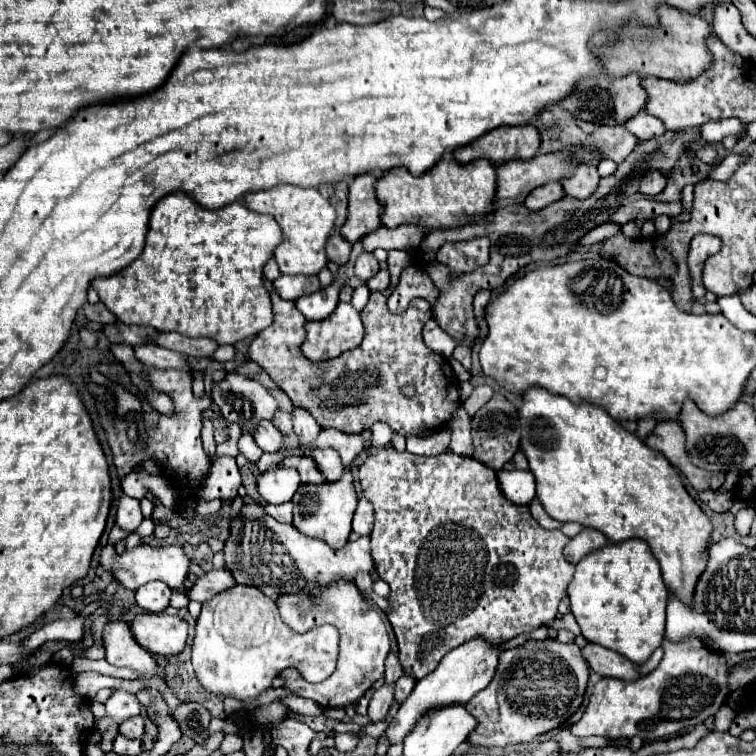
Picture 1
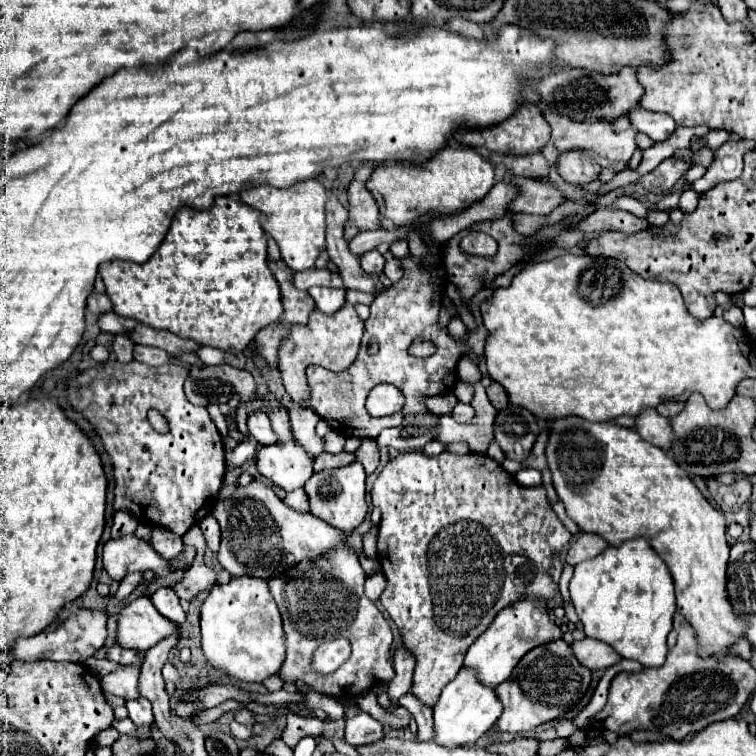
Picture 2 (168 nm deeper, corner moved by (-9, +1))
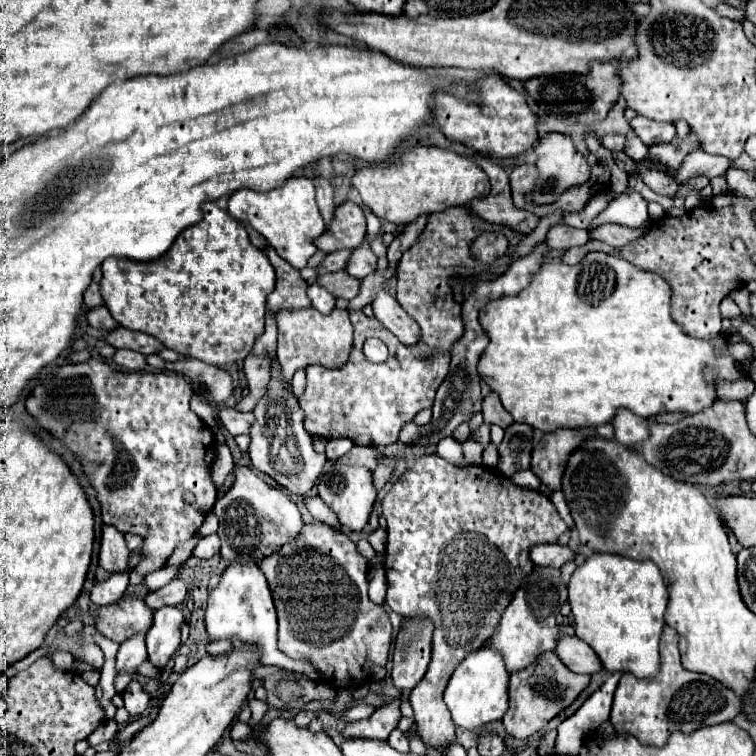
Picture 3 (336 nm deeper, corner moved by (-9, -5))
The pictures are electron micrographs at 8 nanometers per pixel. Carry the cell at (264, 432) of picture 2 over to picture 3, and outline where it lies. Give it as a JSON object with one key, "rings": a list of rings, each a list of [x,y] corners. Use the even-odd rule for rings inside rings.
{"rings":[[[223,407],[219,413],[219,419],[223,423],[223,427],[231,433],[231,435],[249,435],[251,425],[255,423],[255,417],[251,413],[239,413],[235,409]]]}

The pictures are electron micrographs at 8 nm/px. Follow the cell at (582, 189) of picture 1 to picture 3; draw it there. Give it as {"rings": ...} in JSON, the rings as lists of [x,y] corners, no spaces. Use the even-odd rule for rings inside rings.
{"rings":[[[551,133],[543,139],[539,139],[539,143],[535,145],[535,153],[537,153],[537,169],[539,169],[539,183],[537,183],[537,189],[533,193],[533,199],[537,203],[551,203],[555,201],[555,197],[567,189],[567,187],[573,187],[573,185],[583,185],[589,181],[591,177],[591,167],[587,163],[587,159],[575,149],[573,141],[565,135],[559,135],[559,133]]]}

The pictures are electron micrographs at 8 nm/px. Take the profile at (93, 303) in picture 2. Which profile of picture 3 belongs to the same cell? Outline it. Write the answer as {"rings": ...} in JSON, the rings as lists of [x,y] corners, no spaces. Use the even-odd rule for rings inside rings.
{"rings":[[[91,283],[87,287],[87,291],[85,291],[85,305],[87,305],[87,309],[95,309],[95,307],[103,305],[103,297],[99,293],[99,285],[97,283]]]}

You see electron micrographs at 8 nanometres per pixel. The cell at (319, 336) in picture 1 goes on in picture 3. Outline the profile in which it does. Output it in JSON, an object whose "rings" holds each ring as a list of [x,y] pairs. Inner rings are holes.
{"rings":[[[313,307],[293,313],[279,311],[275,321],[279,329],[277,361],[281,365],[285,383],[291,383],[293,373],[309,365],[325,365],[327,369],[339,369],[349,361],[349,353],[353,347],[353,325],[345,309],[333,309],[329,315],[323,315]]]}

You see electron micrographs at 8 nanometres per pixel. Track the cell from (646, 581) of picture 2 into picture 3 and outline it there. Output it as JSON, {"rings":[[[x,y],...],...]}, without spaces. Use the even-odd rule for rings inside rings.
{"rings":[[[593,553],[571,575],[569,605],[575,617],[575,635],[593,647],[607,671],[629,671],[641,679],[659,673],[659,641],[665,627],[663,615],[667,609],[667,587],[663,583],[659,567],[651,559],[635,561],[613,553]]]}

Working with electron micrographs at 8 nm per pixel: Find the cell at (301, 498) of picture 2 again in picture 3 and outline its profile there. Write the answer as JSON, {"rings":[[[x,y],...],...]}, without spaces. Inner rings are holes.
{"rings":[[[305,497],[303,501],[305,501],[309,513],[311,513],[317,521],[327,523],[327,525],[331,525],[331,527],[337,527],[337,529],[341,531],[339,523],[337,523],[337,517],[333,517],[333,511],[329,511],[329,507],[327,507],[319,497]]]}

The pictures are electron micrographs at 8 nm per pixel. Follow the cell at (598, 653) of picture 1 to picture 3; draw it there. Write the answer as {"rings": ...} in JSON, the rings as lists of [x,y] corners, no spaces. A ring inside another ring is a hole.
{"rings":[[[561,633],[561,639],[557,643],[555,653],[571,671],[589,673],[589,675],[603,671],[603,663],[597,657],[597,653],[579,637],[569,637],[569,635]]]}

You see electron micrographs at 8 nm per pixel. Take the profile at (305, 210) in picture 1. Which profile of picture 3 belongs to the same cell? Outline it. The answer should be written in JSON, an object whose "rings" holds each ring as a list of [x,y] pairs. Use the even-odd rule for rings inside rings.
{"rings":[[[293,177],[285,187],[267,191],[267,193],[257,193],[249,189],[235,191],[229,199],[229,209],[227,209],[237,221],[249,223],[255,231],[259,231],[269,245],[277,251],[281,259],[285,259],[289,265],[295,269],[305,269],[309,259],[317,253],[315,239],[323,235],[325,223],[321,219],[321,213],[315,203],[315,185],[307,177]]]}

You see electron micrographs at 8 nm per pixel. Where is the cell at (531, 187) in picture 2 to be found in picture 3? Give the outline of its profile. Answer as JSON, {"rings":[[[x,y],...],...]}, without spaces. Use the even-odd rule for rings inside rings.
{"rings":[[[465,149],[465,155],[473,155],[491,181],[491,193],[485,199],[477,199],[477,203],[469,203],[469,209],[485,221],[501,223],[501,225],[507,225],[521,233],[531,233],[537,227],[539,217],[535,213],[531,213],[529,209],[515,207],[509,177],[503,171],[503,167],[487,161],[485,157],[477,155],[471,149]]]}

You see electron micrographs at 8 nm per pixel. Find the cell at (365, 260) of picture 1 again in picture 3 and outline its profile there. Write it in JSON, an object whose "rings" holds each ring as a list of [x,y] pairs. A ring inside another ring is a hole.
{"rings":[[[363,243],[363,247],[357,247],[353,251],[353,259],[349,259],[347,273],[355,279],[365,279],[369,273],[373,273],[377,267],[377,257],[373,255],[369,243]]]}

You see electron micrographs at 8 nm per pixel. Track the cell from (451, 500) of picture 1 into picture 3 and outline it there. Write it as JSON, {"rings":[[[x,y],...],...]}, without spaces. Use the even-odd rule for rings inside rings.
{"rings":[[[423,455],[415,459],[415,465],[393,483],[381,501],[381,515],[387,521],[385,603],[403,619],[433,621],[429,669],[409,695],[415,711],[417,733],[427,747],[445,747],[445,743],[455,741],[455,727],[449,719],[449,709],[443,703],[443,691],[453,671],[469,653],[483,647],[489,633],[497,627],[505,607],[511,603],[515,591],[533,573],[535,563],[529,557],[531,549],[539,543],[557,543],[569,527],[561,521],[557,509],[545,493],[517,487],[495,467],[457,467],[439,455]]]}

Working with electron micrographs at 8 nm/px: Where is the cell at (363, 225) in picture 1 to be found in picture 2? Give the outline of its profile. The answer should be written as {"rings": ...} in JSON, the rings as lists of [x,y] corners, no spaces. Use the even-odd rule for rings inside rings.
{"rings":[[[351,181],[349,189],[349,219],[345,227],[345,239],[349,241],[359,231],[371,231],[379,229],[379,207],[371,193],[365,189],[365,183]]]}

